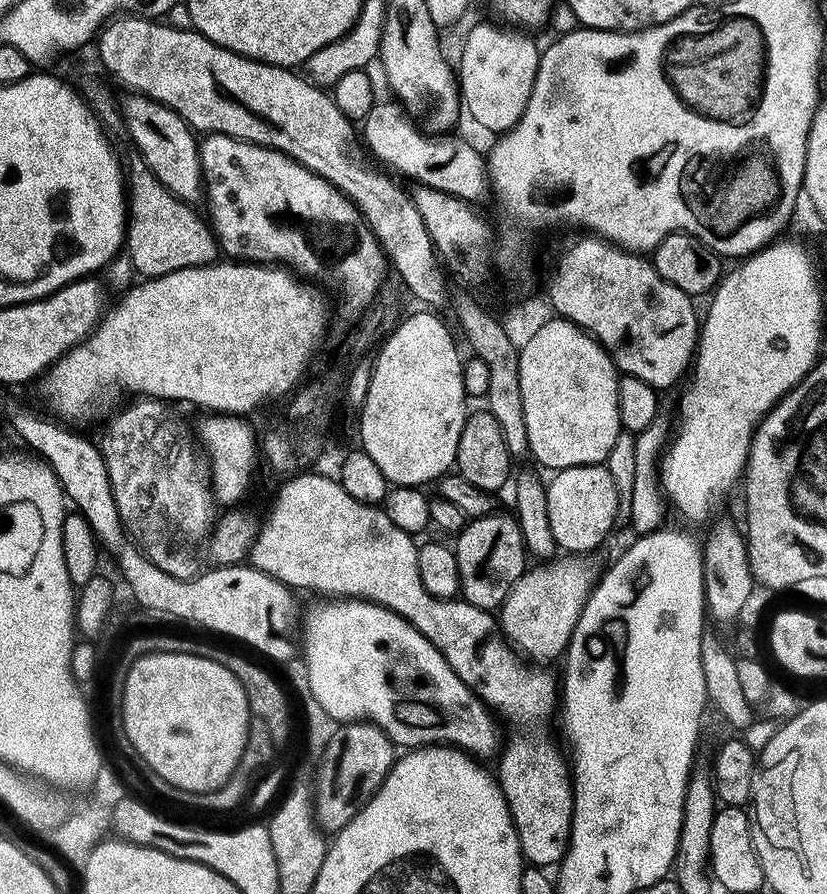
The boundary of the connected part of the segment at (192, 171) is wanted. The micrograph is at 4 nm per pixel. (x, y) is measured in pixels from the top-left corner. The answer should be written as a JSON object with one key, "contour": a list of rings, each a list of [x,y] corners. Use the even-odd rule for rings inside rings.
{"contour":[[[125,95],[122,102],[123,127],[136,143],[135,151],[145,160],[146,166],[157,176],[158,182],[180,200],[196,202],[202,196],[200,175],[200,146],[194,129],[179,114],[148,96]]]}

